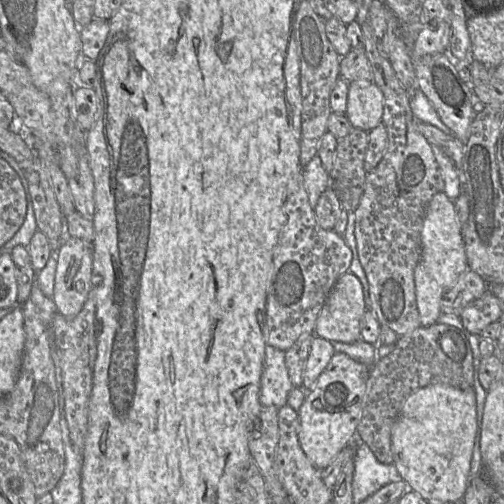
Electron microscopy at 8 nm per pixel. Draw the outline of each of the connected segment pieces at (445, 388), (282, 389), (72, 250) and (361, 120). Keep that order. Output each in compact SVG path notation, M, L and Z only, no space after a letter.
M434 384L420 388L407 398L392 427L393 464L402 479L425 500L455 503L463 498L467 488L478 427L473 387L460 390L449 385Z
M267 344L260 388L262 406L281 408L288 404L287 400L293 387L285 361L285 352Z
M66 237L54 253L57 269L52 300L59 314L73 318L81 312L92 288L91 245Z
M366 80L349 83L345 115L353 128L369 132L382 121L384 96L373 83Z

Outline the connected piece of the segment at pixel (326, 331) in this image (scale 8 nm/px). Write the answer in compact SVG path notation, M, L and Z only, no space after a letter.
M350 271L341 275L318 315L314 334L330 342L353 343L361 339L361 318L368 310L363 286Z

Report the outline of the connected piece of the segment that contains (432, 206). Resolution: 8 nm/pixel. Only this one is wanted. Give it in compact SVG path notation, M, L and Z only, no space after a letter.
M444 192L431 199L421 231L421 256L414 271L416 302L422 327L433 325L442 314L440 301L458 278L469 270L461 225L454 200Z

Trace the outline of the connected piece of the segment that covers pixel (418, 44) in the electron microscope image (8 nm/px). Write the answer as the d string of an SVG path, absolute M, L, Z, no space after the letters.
M446 21L424 24L413 46L415 57L444 53L449 47L450 24Z

